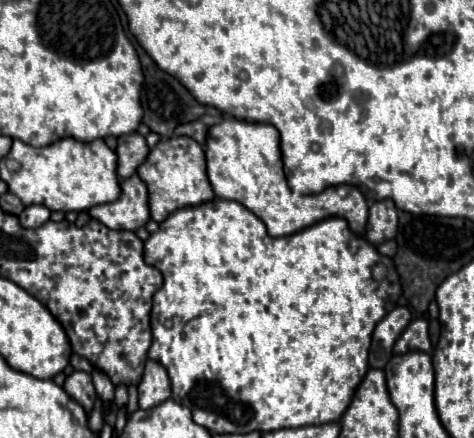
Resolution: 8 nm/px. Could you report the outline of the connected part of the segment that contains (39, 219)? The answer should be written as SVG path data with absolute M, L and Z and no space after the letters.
M26 206L24 212L18 216L24 228L38 228L44 222L48 222L48 218L50 218L50 210L44 206Z

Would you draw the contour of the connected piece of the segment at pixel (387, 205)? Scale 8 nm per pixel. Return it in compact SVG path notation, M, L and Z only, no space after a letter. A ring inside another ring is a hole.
M380 200L370 206L368 226L366 226L366 240L374 246L392 240L398 230L398 212L392 200Z

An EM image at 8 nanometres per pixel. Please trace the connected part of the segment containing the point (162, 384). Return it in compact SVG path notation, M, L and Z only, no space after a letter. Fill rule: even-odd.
M154 360L146 362L146 370L142 376L142 382L138 384L138 402L142 410L154 408L162 402L166 402L170 398L170 380L168 374L164 370L164 366L160 366Z

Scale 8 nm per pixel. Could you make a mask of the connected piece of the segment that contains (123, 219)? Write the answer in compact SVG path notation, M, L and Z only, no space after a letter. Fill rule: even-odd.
M140 176L122 180L122 196L116 202L100 204L90 210L90 216L104 222L112 230L138 230L150 220L148 188Z

